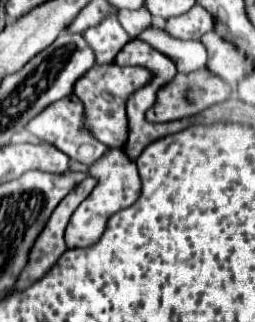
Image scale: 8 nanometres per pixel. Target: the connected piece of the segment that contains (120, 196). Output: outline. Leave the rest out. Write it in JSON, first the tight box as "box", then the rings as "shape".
{"box":[65,148,141,248],"shape":[[[111,148],[103,158],[99,158],[89,168],[89,176],[93,176],[97,180],[97,186],[87,196],[87,200],[79,204],[79,208],[73,212],[73,216],[69,220],[69,226],[65,230],[65,242],[69,248],[83,248],[83,246],[95,244],[101,238],[109,216],[119,212],[121,208],[131,206],[139,198],[141,182],[139,182],[137,166],[121,148]]]}

